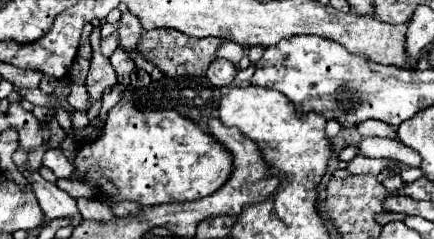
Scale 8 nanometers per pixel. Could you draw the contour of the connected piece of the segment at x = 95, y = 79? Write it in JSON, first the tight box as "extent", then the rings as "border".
{"extent":[86,27,116,103],"border":[[[94,27],[94,31],[90,33],[90,45],[92,45],[92,59],[90,59],[90,71],[86,77],[86,89],[88,89],[88,97],[90,103],[96,103],[98,99],[102,99],[102,93],[106,87],[116,85],[116,71],[110,65],[110,59],[102,55],[100,51],[100,27]]]}

